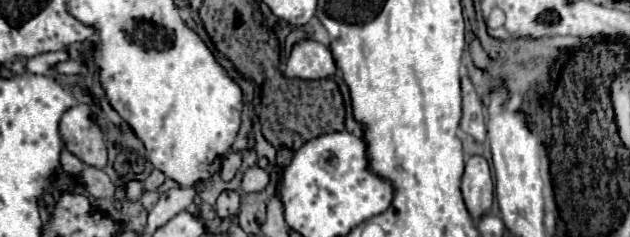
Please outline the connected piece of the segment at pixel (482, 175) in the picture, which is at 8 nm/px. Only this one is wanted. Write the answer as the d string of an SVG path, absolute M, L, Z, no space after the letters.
M472 155L466 161L466 169L462 177L462 195L474 219L480 219L490 209L494 199L494 183L488 161L484 157Z

